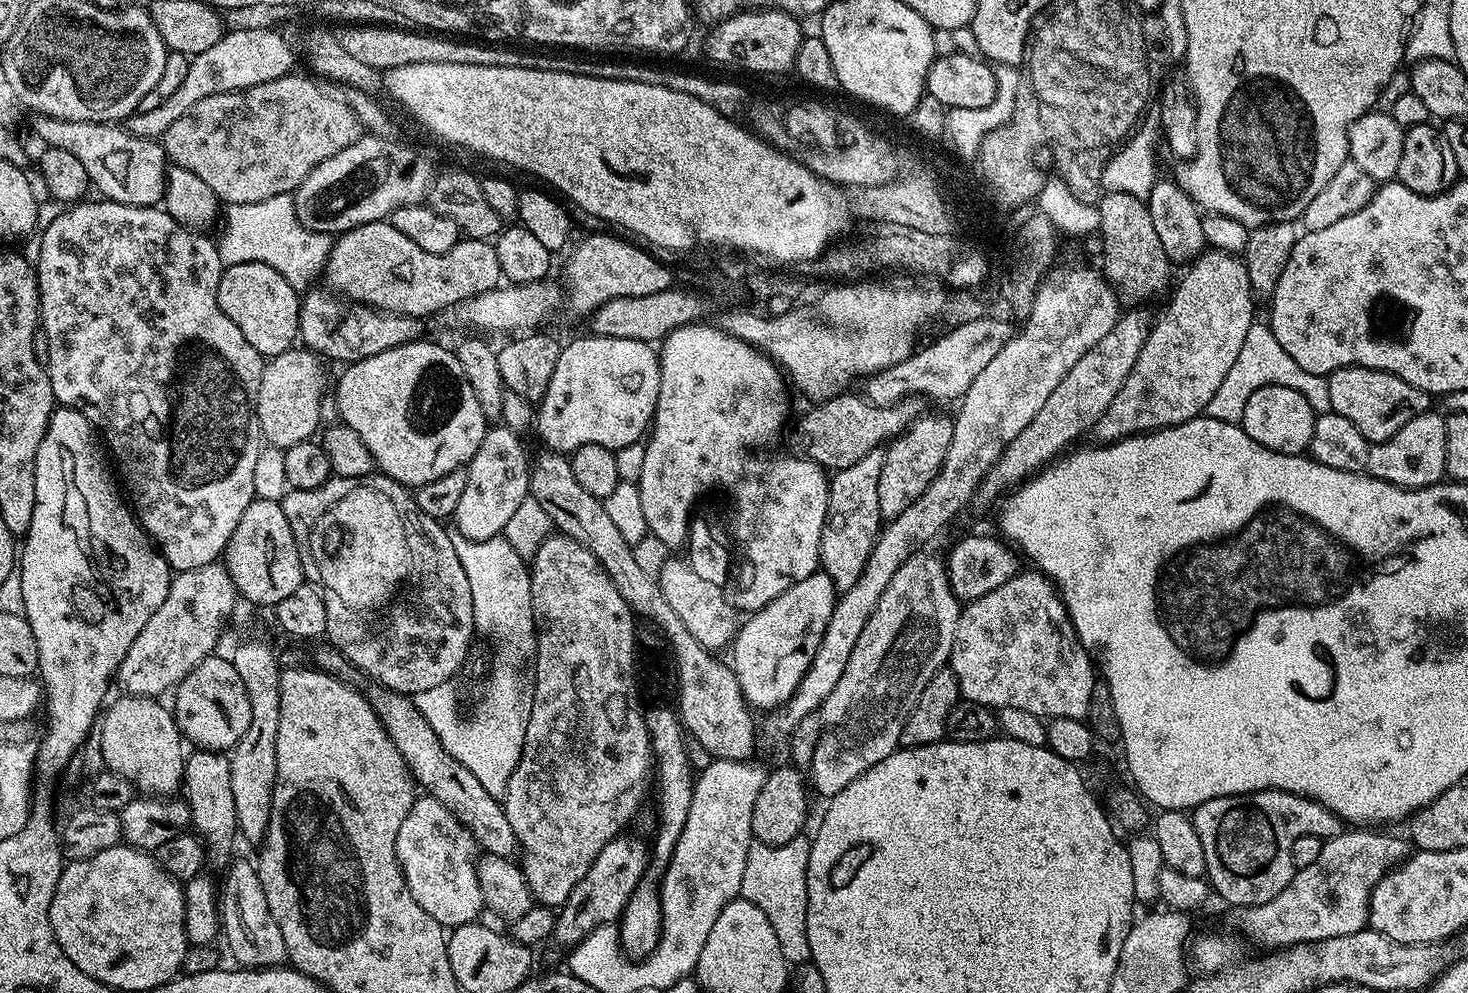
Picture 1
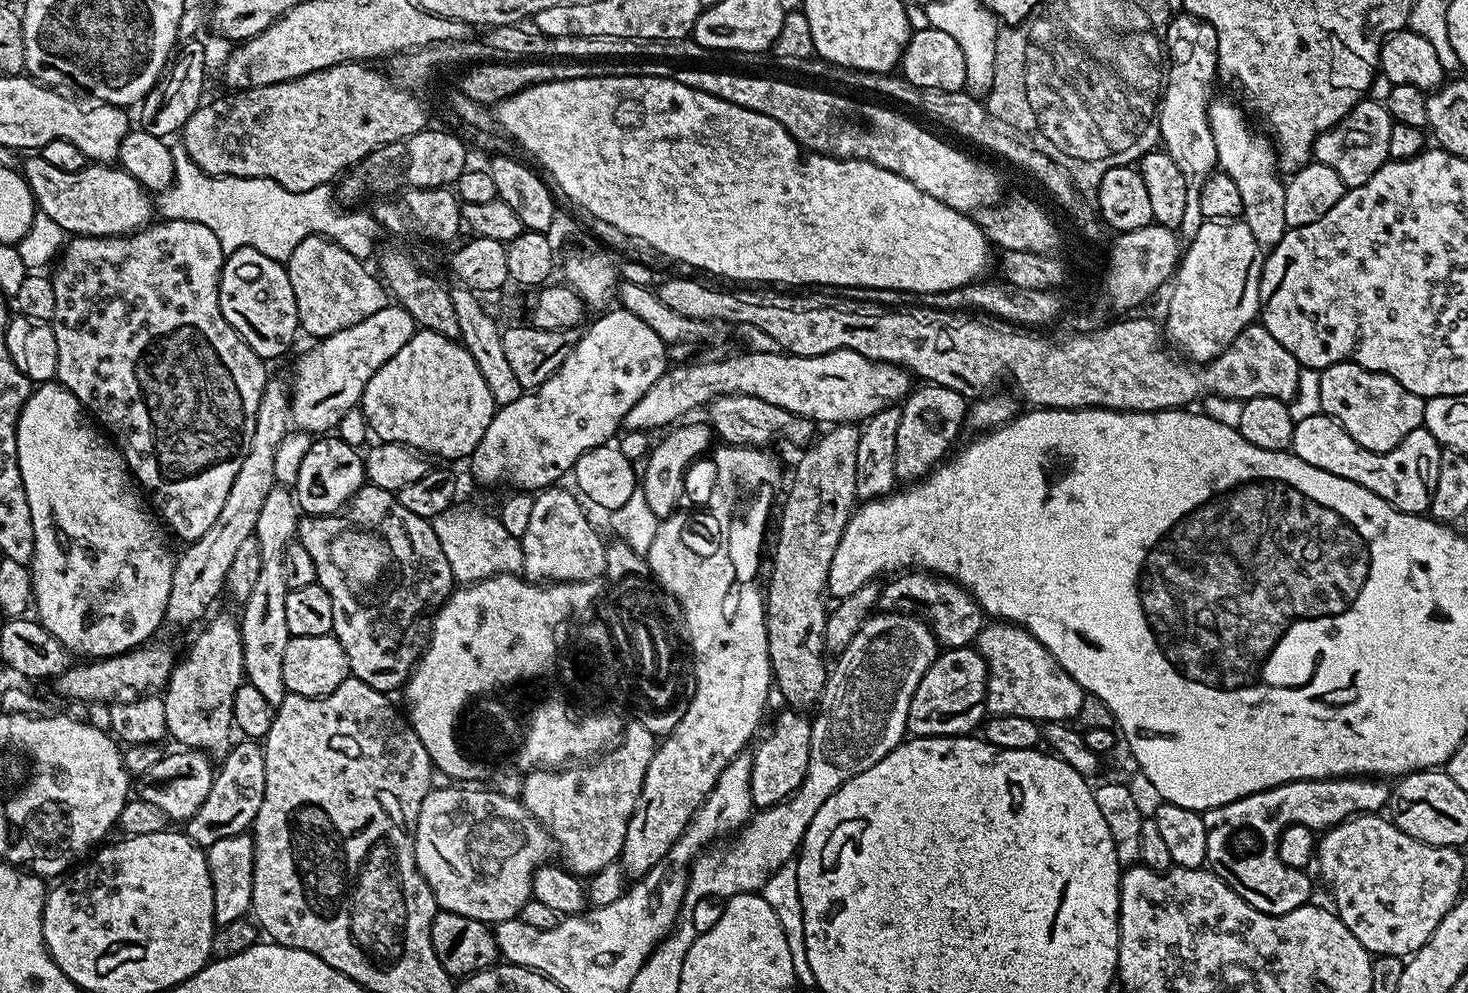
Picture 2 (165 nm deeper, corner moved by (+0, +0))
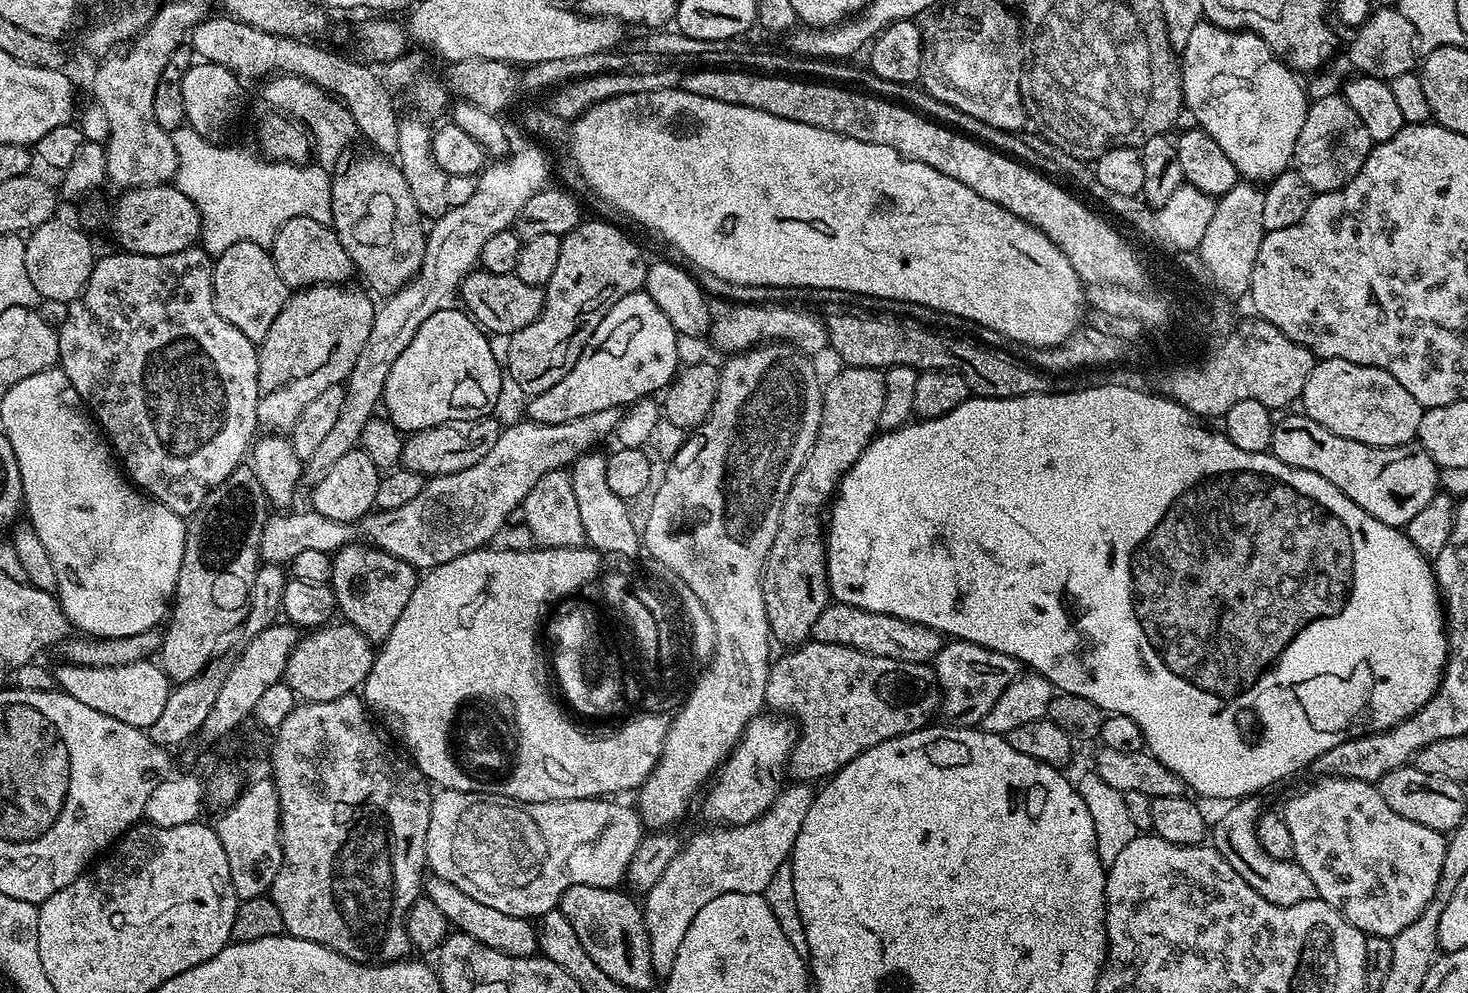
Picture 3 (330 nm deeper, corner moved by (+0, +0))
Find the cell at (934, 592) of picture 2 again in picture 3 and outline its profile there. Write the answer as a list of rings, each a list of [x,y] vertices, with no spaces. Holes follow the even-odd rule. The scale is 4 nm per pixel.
[[[835,601],[818,616],[812,627],[811,639],[815,643],[850,646],[859,652],[876,657],[890,657],[896,661],[927,663],[935,659],[943,647],[941,633],[893,615],[862,610],[861,607]]]

